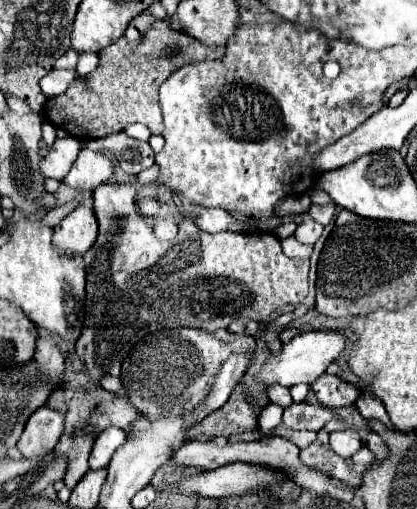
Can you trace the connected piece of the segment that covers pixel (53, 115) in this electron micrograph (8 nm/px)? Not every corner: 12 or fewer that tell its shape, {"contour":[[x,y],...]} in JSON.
{"contour":[[152,24],[48,98],[44,118],[80,140],[142,122],[162,134],[158,88],[184,64],[218,60]]}

